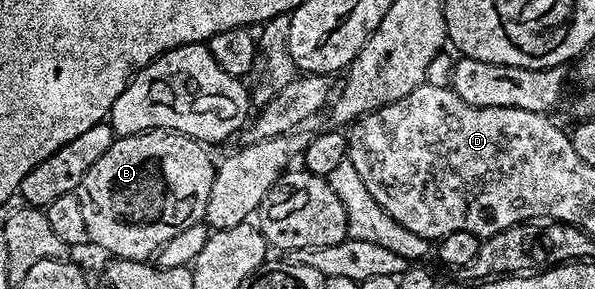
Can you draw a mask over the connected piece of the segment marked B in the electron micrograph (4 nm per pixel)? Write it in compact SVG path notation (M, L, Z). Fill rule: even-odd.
M146 130L143 134L133 134L127 138L115 137L112 148L108 148L108 152L104 152L104 156L100 156L100 160L96 160L96 164L92 164L92 168L88 168L88 176L84 176L84 180L76 191L80 204L84 208L84 221L88 224L90 242L98 245L102 250L107 250L107 255L145 262L153 259L157 255L158 249L164 244L168 244L168 240L172 240L172 236L184 232L184 228L189 228L191 224L203 221L206 217L208 196L212 192L216 169L216 162L210 159L210 154L206 150L209 149L197 138L190 138L187 134L177 134L175 130Z

